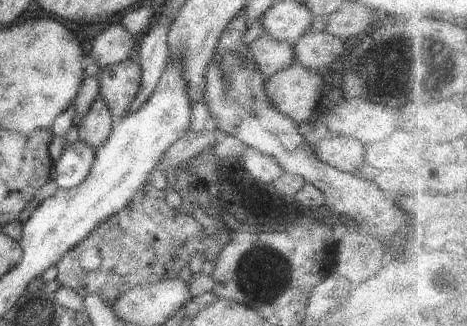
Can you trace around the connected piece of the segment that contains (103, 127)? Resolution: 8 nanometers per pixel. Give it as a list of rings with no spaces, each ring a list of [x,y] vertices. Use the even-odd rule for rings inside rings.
[[[96,97],[77,127],[79,140],[90,145],[94,150],[107,139],[112,130],[112,117],[102,98]]]

